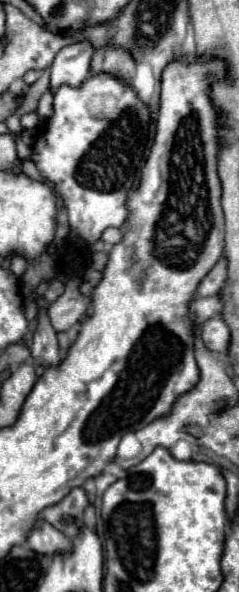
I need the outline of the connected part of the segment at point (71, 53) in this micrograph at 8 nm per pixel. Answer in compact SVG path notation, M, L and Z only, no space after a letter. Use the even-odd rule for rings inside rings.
M88 41L68 45L60 49L50 69L50 89L56 93L62 85L80 87L90 75L90 59L94 49Z

